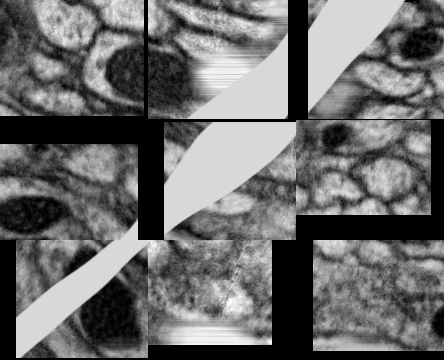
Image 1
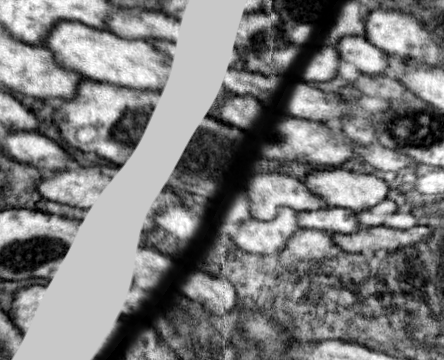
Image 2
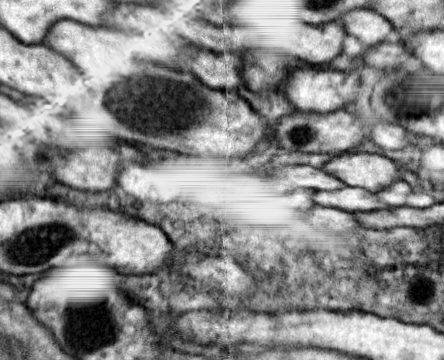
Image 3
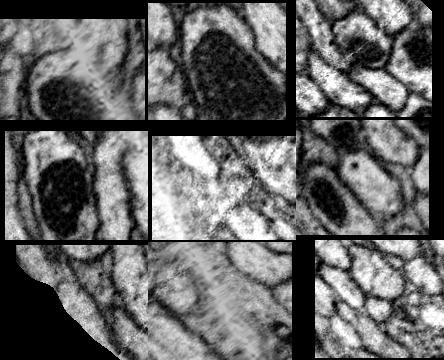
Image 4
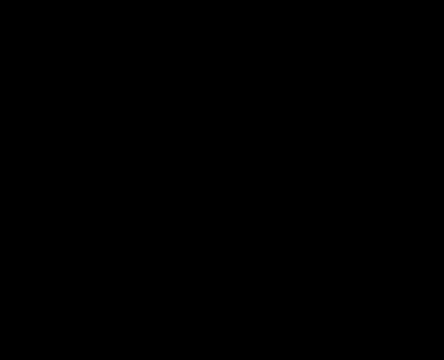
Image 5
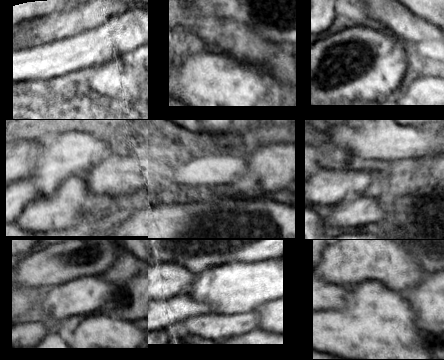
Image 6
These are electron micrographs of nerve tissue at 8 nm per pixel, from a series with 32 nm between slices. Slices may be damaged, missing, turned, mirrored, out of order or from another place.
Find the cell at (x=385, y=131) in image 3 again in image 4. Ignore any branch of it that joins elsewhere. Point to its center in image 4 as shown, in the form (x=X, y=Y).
(x=418, y=271)

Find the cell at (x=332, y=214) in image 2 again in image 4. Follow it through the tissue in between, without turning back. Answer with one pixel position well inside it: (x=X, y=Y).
(x=344, y=287)

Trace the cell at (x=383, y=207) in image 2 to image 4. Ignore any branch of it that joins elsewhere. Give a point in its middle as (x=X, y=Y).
(x=379, y=310)

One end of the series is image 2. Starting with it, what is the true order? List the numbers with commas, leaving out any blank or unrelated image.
2, 3, 1, 6, 4

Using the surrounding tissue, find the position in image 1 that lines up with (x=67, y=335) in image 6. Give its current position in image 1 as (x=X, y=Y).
(x=428, y=91)

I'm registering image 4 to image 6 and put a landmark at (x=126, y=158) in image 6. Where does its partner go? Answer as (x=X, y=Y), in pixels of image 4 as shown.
(x=230, y=225)

